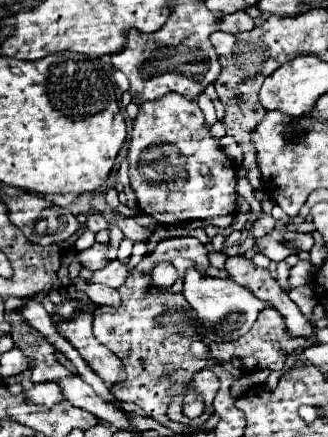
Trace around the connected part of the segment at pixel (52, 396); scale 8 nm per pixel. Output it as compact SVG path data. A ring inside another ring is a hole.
M39 383L33 389L25 391L25 395L27 395L27 399L31 403L43 405L43 407L51 407L51 405L55 405L55 403L59 403L63 399L61 389L55 383Z

